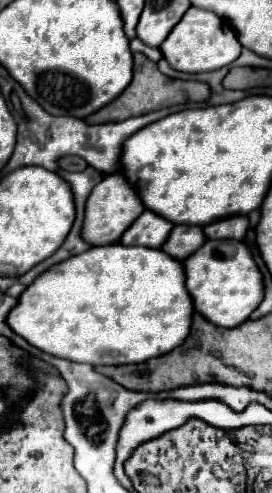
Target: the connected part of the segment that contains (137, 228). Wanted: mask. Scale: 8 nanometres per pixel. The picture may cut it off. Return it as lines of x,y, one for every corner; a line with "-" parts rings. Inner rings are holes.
143,211
135,219
135,223
123,233
121,243
123,245
143,245
143,247
161,249
165,239
169,239
171,227
173,227
173,223
153,215
153,211

